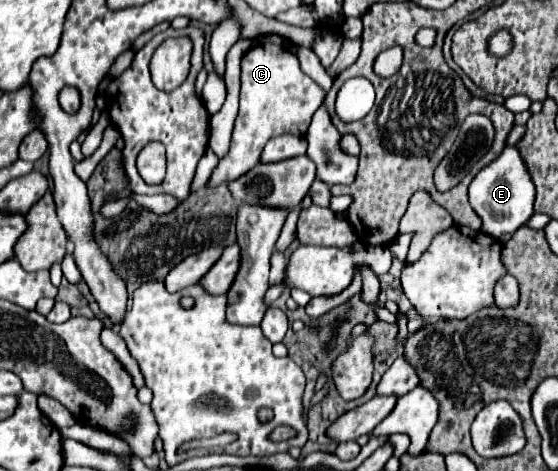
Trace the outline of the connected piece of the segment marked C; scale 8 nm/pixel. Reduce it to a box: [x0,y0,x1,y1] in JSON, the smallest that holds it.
[209,44,325,186]

